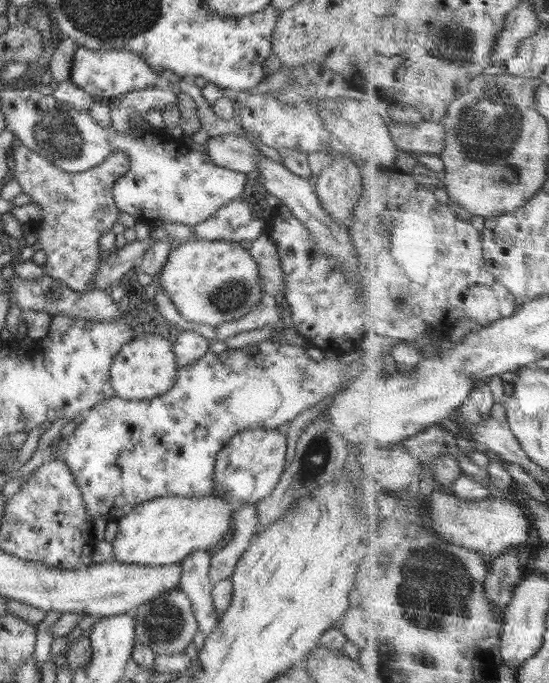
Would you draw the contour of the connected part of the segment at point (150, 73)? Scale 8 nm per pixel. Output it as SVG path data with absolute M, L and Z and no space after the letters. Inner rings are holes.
M80 45L74 52L69 80L91 96L105 96L109 99L134 89L163 83L156 69L148 66L136 53L120 50L90 50Z

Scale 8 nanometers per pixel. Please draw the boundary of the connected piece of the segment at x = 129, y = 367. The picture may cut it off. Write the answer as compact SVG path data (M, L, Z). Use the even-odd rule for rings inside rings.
M158 332L134 338L114 356L110 366L110 384L116 396L126 400L151 399L168 392L176 382L179 366L173 344Z

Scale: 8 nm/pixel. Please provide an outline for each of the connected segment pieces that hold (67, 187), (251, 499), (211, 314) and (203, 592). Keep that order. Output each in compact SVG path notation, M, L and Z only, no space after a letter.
M25 146L15 147L11 177L41 211L40 219L32 221L29 226L38 235L39 248L47 256L46 263L41 266L44 275L78 292L94 289L92 278L101 260L99 239L111 232L114 224L120 220L121 211L115 204L113 187L128 170L128 156L122 151L112 153L102 164L85 172L68 173L55 168L47 157Z
M258 427L237 432L217 453L212 493L235 505L258 503L272 494L286 466L288 437L278 427Z
M188 241L182 243L170 252L162 272L158 275L159 286L162 286L169 294L178 313L187 322L216 327L218 324L244 319L244 316L247 316L264 296L264 288L258 279L260 276L258 262L252 257L249 249L235 241Z
M195 550L180 562L182 576L178 586L188 600L192 602L192 614L196 618L197 630L210 636L218 624L222 613L216 611L214 597L212 597L213 582L210 581L209 568L211 551Z

